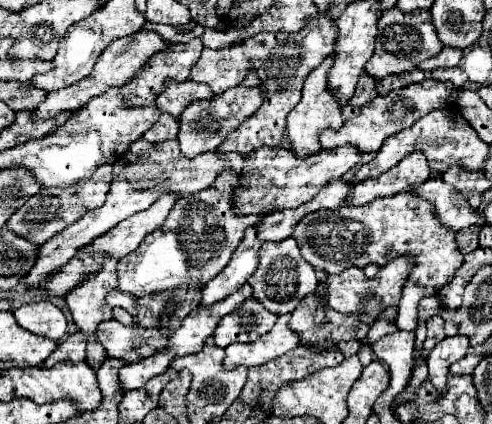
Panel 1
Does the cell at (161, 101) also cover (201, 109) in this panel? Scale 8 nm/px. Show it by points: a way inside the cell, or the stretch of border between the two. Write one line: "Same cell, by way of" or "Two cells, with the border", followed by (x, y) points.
Two cells, with the border (177, 117), (183, 112), (183, 109), (186, 108), (187, 105), (192, 104), (192, 102), (195, 102), (196, 100), (210, 99), (215, 95)

